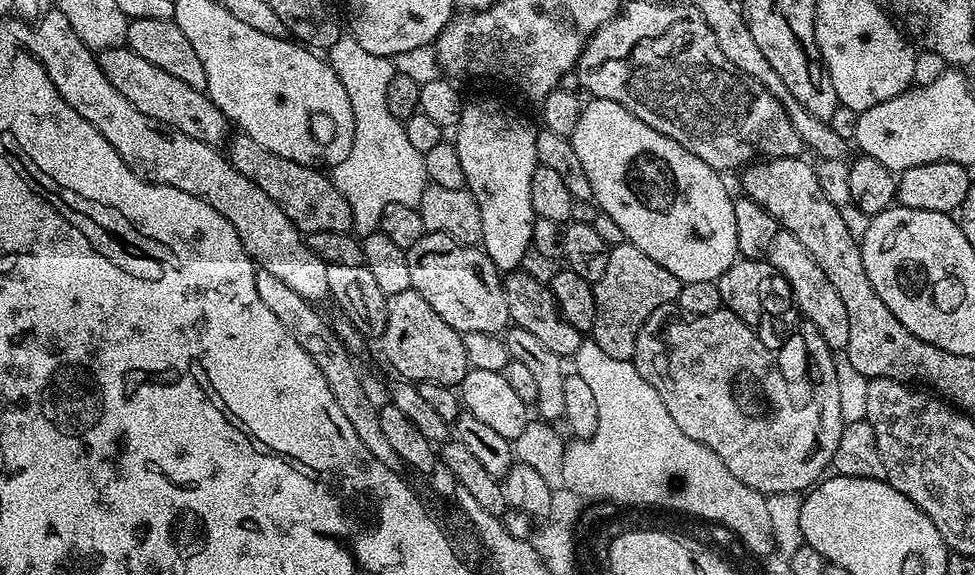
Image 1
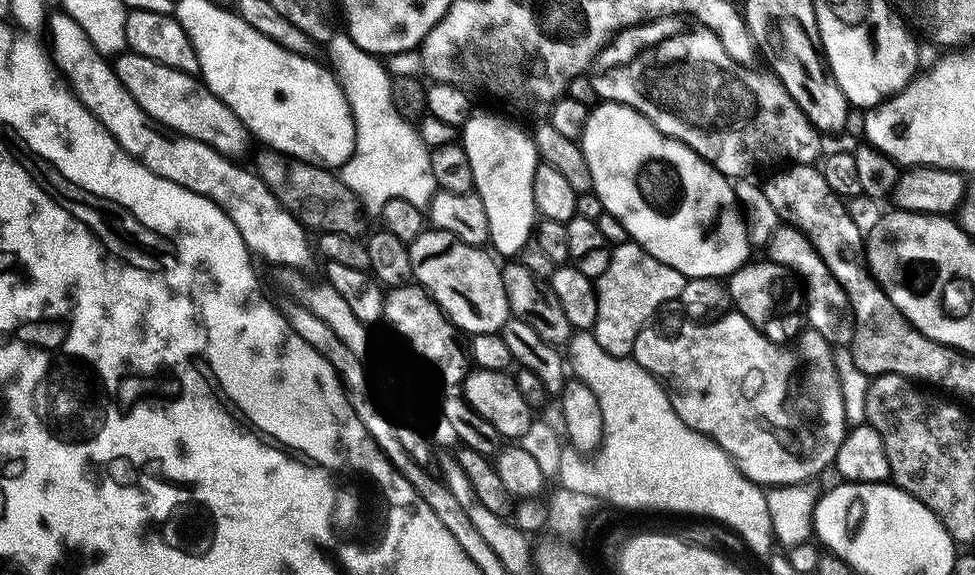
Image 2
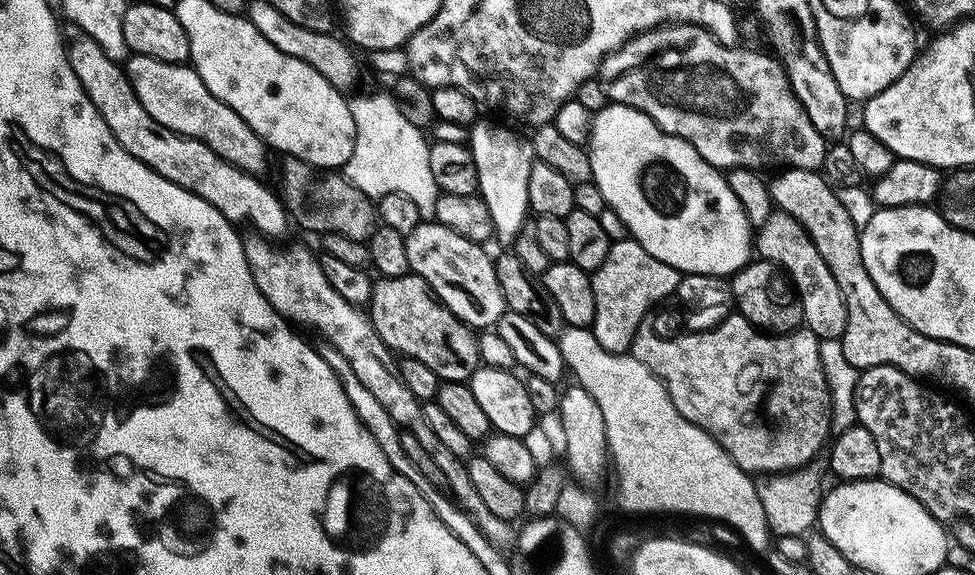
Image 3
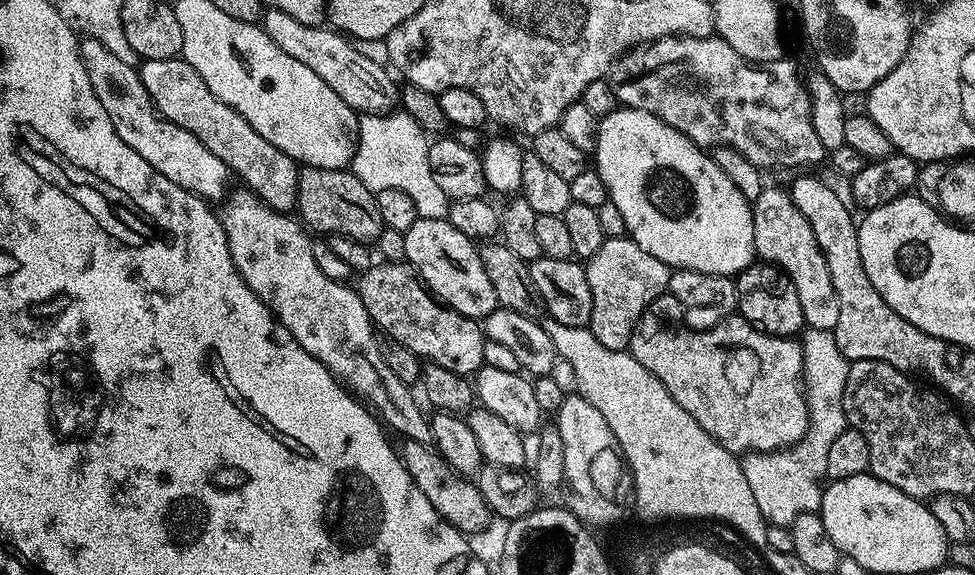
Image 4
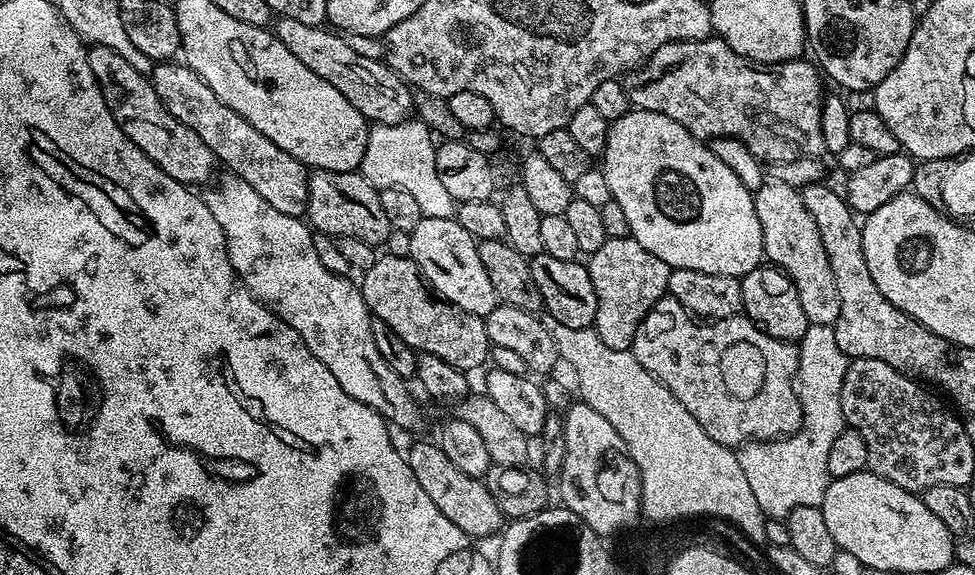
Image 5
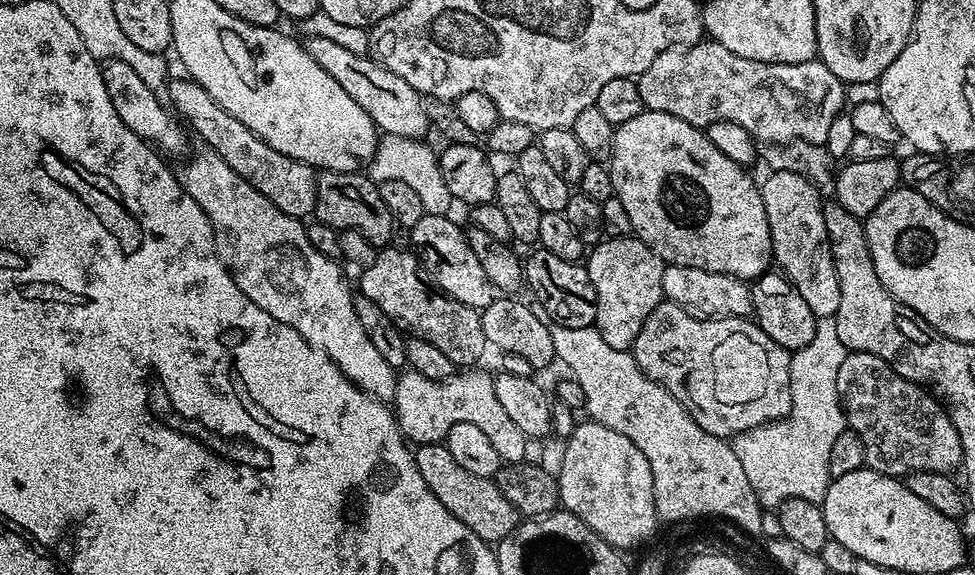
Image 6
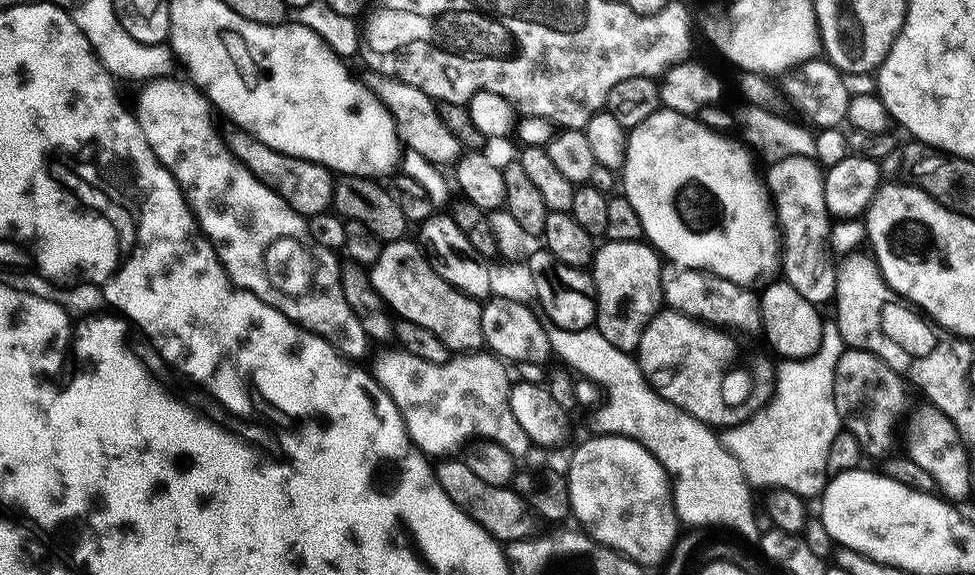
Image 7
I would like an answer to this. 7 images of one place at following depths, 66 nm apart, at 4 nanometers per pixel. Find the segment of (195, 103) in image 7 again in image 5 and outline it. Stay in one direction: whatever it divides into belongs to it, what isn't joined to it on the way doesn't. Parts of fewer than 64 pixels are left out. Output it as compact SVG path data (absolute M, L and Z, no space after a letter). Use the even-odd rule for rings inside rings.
M231 174L217 182L216 188L203 193L202 198L214 214L218 226L222 226L222 234L226 238L226 250L232 263L232 271L240 278L240 283L248 289L248 293L270 311L286 326L290 326L302 338L302 342L310 350L334 378L338 378L338 386L350 394L358 402L370 406L377 414L383 416L389 425L401 428L404 432L420 432L424 428L424 418L416 406L416 400L408 393L409 385L390 366L386 366L382 354L378 354L378 346L374 346L372 333L373 317L370 315L366 302L362 298L359 287L351 284L348 276L339 276L326 266L322 266L312 241L313 229L299 216L281 214L274 210L250 182L242 182L242 178Z

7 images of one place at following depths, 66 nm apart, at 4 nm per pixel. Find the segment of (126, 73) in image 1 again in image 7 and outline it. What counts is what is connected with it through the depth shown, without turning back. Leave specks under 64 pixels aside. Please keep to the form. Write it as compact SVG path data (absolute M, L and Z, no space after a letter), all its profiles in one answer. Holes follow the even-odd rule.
M239 130L227 133L226 143L239 164L246 166L246 170L250 170L254 178L258 178L270 190L277 192L300 216L307 218L319 212L329 211L334 176L318 162L282 154L266 146L266 142L258 142L258 138L254 138L250 133Z

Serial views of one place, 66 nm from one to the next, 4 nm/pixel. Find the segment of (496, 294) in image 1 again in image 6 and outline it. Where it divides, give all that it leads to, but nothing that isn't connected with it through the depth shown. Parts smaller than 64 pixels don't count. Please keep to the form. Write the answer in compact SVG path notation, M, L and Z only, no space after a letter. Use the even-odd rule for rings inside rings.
M426 214L422 222L418 222L410 231L411 247L418 253L418 259L435 287L445 296L477 310L484 309L494 299L492 284L486 278L486 270L482 270L482 262L478 262L474 250L470 250L465 229L460 229L452 218Z

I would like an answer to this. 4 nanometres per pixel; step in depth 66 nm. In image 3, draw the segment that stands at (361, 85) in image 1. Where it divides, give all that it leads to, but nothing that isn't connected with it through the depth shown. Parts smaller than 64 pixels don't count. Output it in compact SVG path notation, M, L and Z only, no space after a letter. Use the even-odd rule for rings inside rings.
M391 94L351 97L348 109L354 118L356 141L342 169L343 175L358 186L362 194L373 198L386 194L406 194L406 198L411 198L414 206L418 206L420 217L435 217L436 203L442 193L430 170L430 140L424 137L427 135L403 116L402 110L398 110L395 96Z

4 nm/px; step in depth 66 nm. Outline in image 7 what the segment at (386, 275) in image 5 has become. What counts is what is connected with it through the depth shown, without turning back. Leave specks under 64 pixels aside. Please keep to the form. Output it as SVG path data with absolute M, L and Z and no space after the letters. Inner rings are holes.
M415 239L389 240L370 266L368 277L393 317L430 330L452 354L467 354L485 347L482 304L460 292L436 273L423 247Z

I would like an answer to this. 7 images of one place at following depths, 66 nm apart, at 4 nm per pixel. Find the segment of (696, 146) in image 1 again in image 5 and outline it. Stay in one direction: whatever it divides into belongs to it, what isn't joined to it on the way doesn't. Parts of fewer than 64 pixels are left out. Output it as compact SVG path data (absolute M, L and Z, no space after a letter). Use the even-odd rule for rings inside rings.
M709 38L699 41L695 45L694 54L685 55L684 67L667 69L662 71L661 76L656 76L653 80L648 80L645 84L640 84L636 89L631 89L630 100L637 109L646 112L661 112L666 114L666 118L674 118L674 122L678 122L682 126L686 126L686 130L690 130L690 134L697 136L699 140L708 142L713 137L728 137L737 139L738 142L745 144L746 149L750 150L761 162L769 160L772 164L788 164L791 160L800 160L803 156L820 156L825 155L826 149L822 142L822 106L826 95L825 89L820 89L820 80L822 81L821 73L818 71L815 63L809 62L807 59L797 58L794 60L786 60L783 64L765 63L761 66L759 63L746 59L745 56L738 55L734 50L730 50L730 46L726 46L726 42L719 38Z

